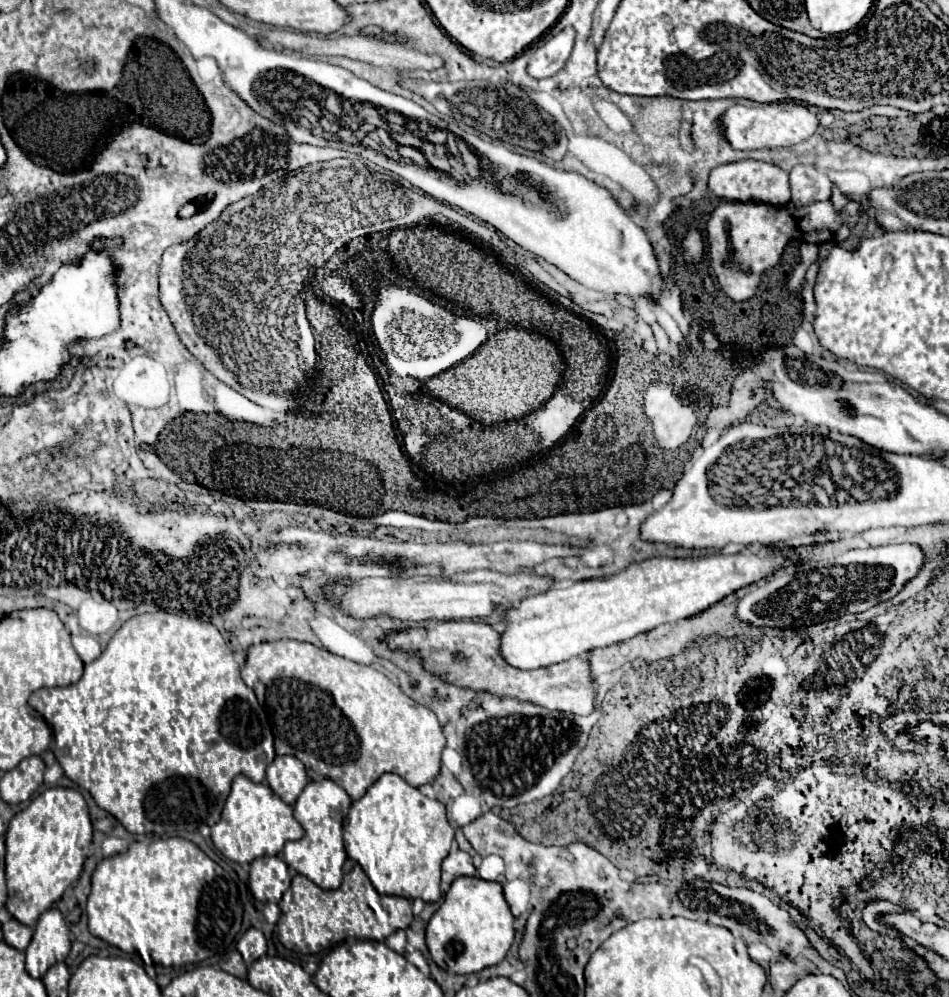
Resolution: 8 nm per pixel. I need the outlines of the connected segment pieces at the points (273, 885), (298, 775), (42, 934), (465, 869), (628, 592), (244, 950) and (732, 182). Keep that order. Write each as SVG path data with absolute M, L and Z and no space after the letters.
M256 858L250 868L250 890L260 902L279 902L290 888L290 872L282 858Z
M276 756L274 762L266 768L268 786L286 802L294 804L304 786L308 784L306 768L294 756Z
M56 908L46 910L34 928L30 946L26 948L26 972L42 978L50 966L64 962L70 952L70 930Z
M456 850L456 852L450 852L444 862L442 862L442 892L446 894L450 884L460 878L460 876L474 876L476 874L476 868L472 864L472 858L462 852L462 850Z
M780 552L764 558L754 554L700 556L700 558L650 558L600 580L570 582L542 594L524 598L518 606L504 610L500 630L500 654L518 670L546 668L584 652L606 648L651 630L649 640L665 636L664 622L680 620L702 612L722 596L752 586L756 580L772 576L782 564Z
M250 928L244 932L244 936L238 940L238 952L242 954L246 966L256 962L266 954L266 938L260 930Z
M740 160L740 162L728 162L720 164L712 170L708 188L714 190L724 200L738 200L738 202L764 202L772 206L780 206L780 200L790 200L790 186L788 186L788 174L766 162L756 160Z

